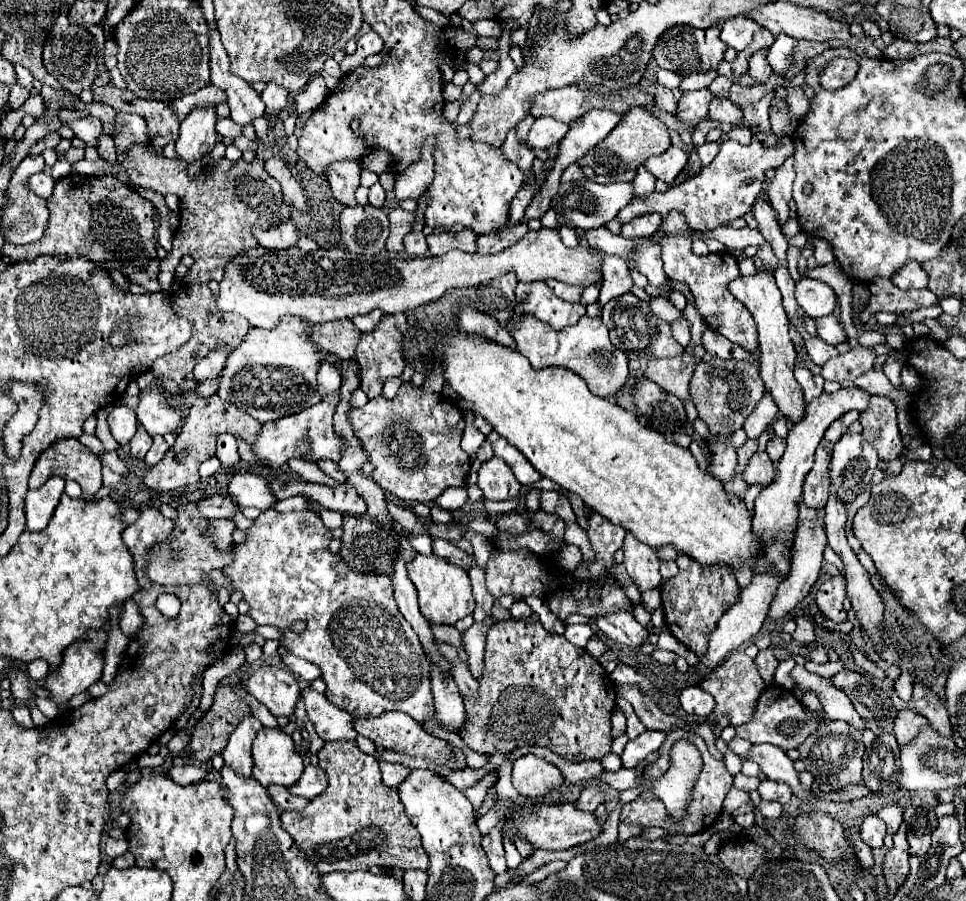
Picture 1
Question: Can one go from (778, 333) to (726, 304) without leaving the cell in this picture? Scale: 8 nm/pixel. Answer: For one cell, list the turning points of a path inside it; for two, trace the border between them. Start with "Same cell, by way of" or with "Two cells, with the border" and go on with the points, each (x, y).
Two cells, with the border (741, 276), (734, 279), (728, 287), (732, 295), (744, 307), (748, 308), (756, 322), (759, 343), (757, 355)

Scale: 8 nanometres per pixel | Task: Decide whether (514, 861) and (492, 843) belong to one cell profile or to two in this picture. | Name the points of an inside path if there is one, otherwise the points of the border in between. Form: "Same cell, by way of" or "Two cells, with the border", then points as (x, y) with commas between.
Two cells, with the border (504, 839), (503, 842), (505, 847), (505, 858), (507, 861), (507, 866), (509, 868)

